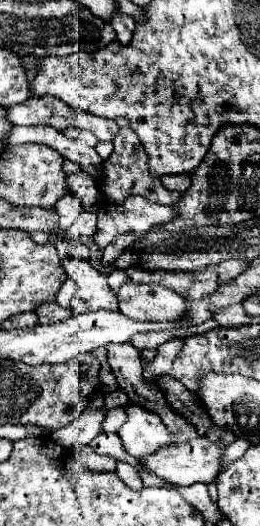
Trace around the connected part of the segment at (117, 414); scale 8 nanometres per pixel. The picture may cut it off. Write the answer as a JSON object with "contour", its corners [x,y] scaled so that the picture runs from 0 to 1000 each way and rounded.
{"contour":[[[504,766],[458,770],[458,774],[442,774],[442,778],[427,778],[427,781],[412,785],[412,793],[404,793],[404,800],[396,800],[396,819],[404,819],[404,823],[450,823],[450,816],[488,800],[481,778],[488,778],[496,770],[504,770]]]}

